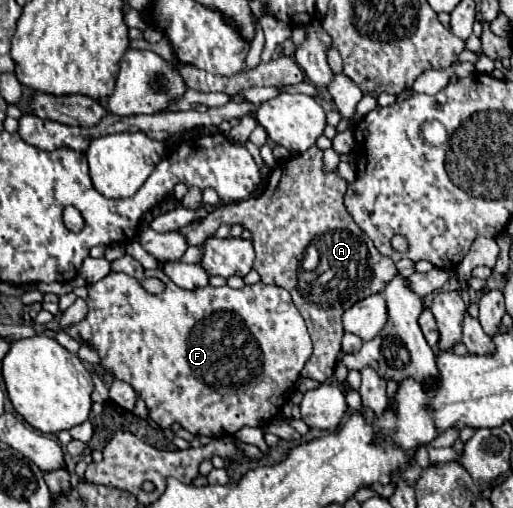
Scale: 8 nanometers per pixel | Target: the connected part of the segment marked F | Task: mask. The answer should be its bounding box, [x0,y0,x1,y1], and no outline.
[65,270,313,438]

